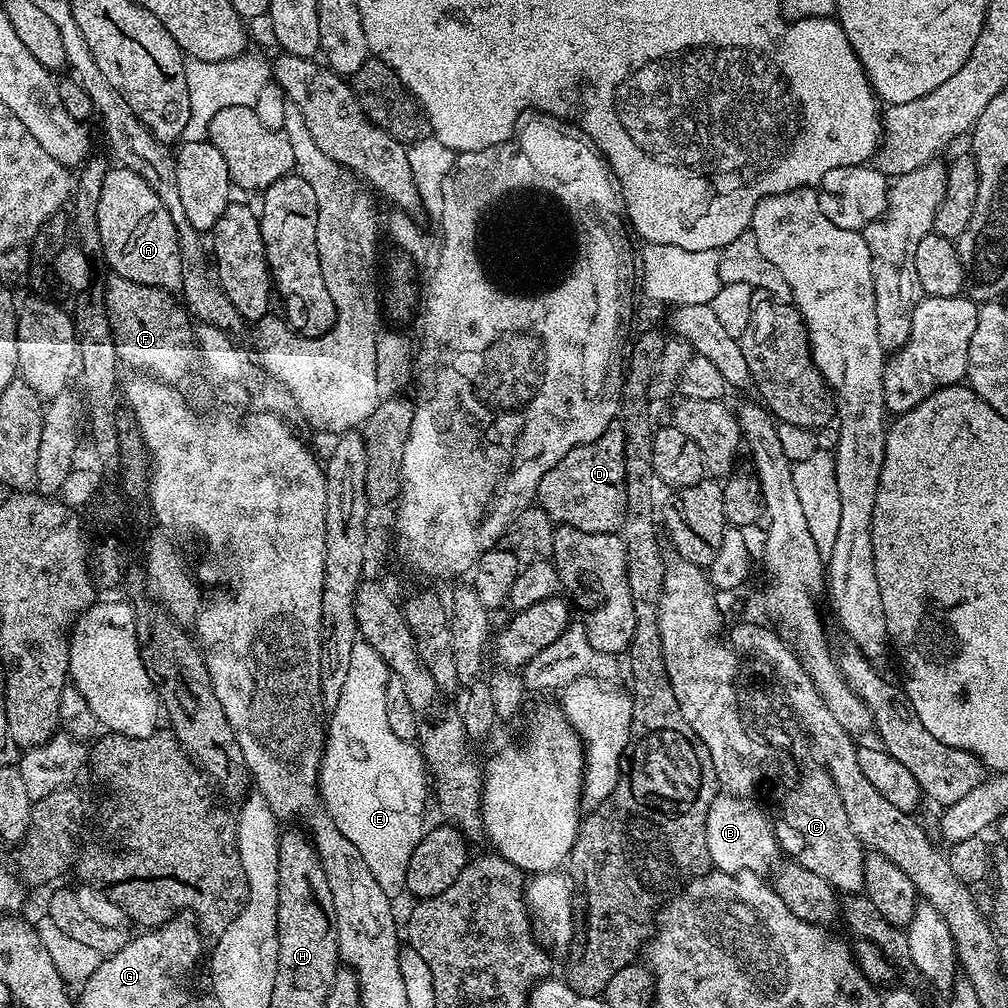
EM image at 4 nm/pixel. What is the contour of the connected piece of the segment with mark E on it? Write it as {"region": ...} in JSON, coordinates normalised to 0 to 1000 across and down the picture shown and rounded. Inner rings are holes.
{"region":[[[354,637],[347,647],[347,659],[343,668],[342,680],[333,702],[328,703],[323,718],[321,752],[317,755],[316,783],[319,798],[330,815],[335,819],[359,847],[367,867],[379,879],[385,890],[393,891],[402,884],[403,859],[409,853],[409,845],[417,835],[422,824],[421,793],[427,790],[427,782],[421,779],[423,759],[417,743],[408,734],[395,732],[387,724],[387,715],[383,712],[383,685],[385,684],[385,658],[360,637]]]}

